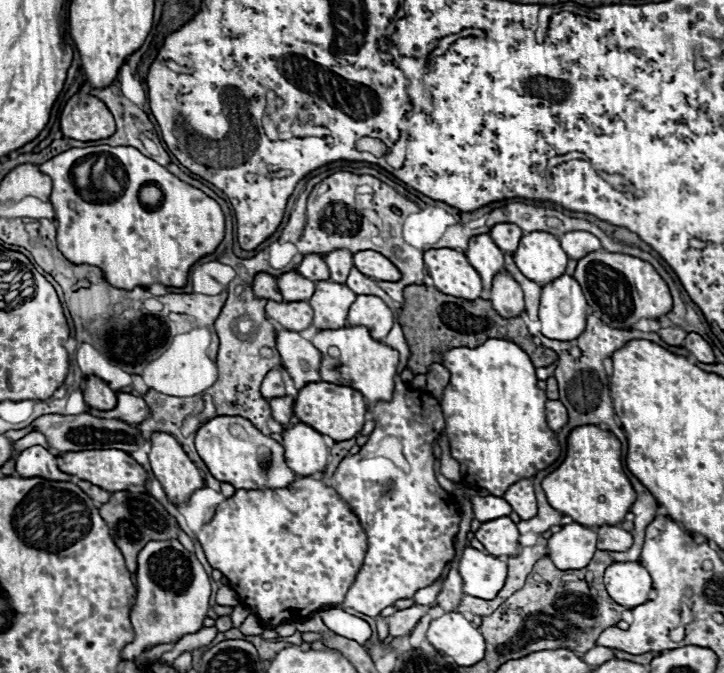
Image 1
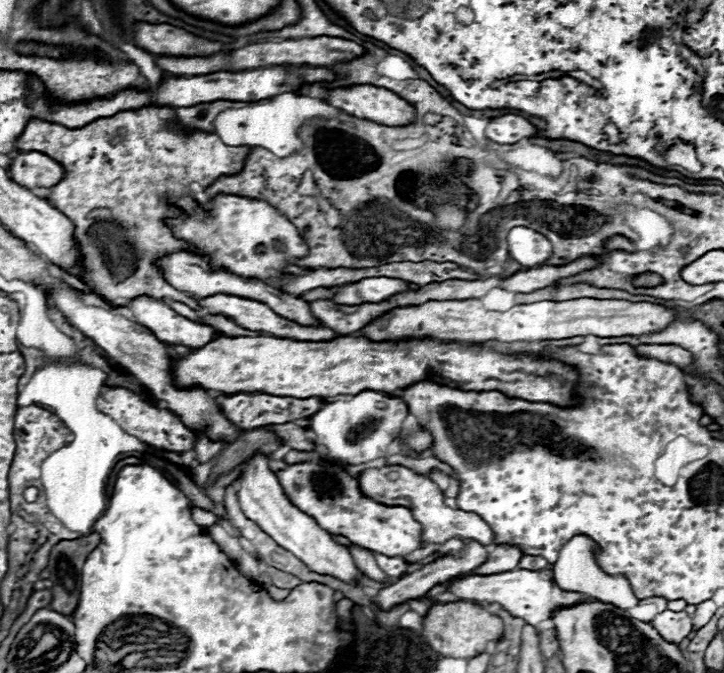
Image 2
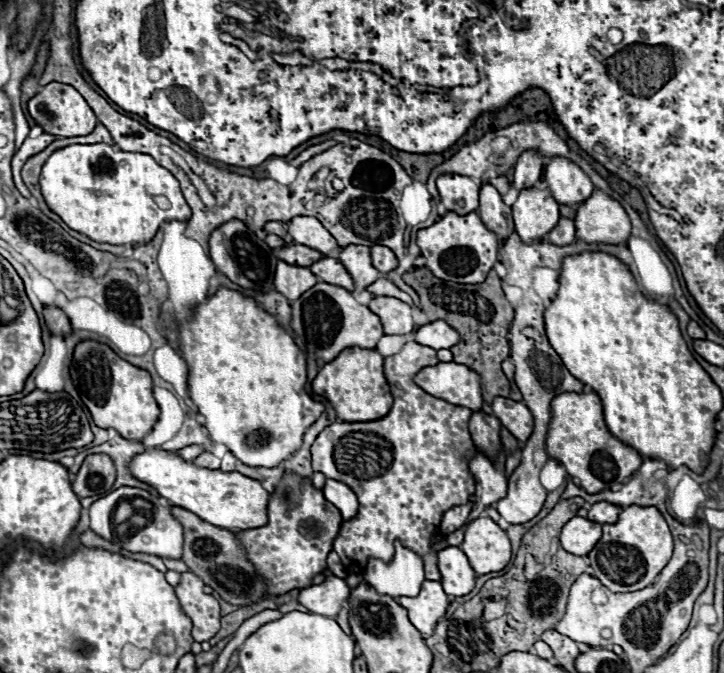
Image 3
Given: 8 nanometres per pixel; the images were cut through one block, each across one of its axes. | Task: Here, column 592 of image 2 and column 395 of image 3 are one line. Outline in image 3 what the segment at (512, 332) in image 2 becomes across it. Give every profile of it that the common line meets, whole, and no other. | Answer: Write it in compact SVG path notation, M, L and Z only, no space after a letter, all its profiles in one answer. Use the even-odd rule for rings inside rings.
M376 296L372 298L372 302L368 304L368 308L380 316L384 332L392 334L392 336L402 336L412 332L414 328L414 320L412 320L412 308L408 304L404 304L398 298L390 298L390 296Z

